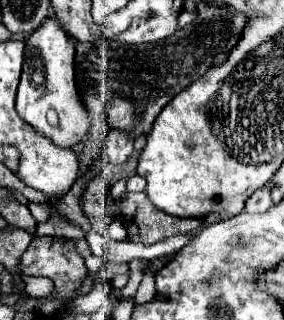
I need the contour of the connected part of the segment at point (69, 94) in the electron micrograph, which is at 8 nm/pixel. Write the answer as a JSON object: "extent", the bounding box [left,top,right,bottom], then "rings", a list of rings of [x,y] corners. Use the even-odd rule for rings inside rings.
{"extent":[17,16,91,152],"rings":[[[55,16],[47,18],[45,24],[41,24],[41,28],[25,42],[25,62],[17,90],[17,112],[33,126],[35,132],[47,136],[55,146],[77,152],[91,130],[91,118],[77,92],[73,58],[75,46],[71,46],[69,36],[61,30],[59,20],[55,20]]]}

